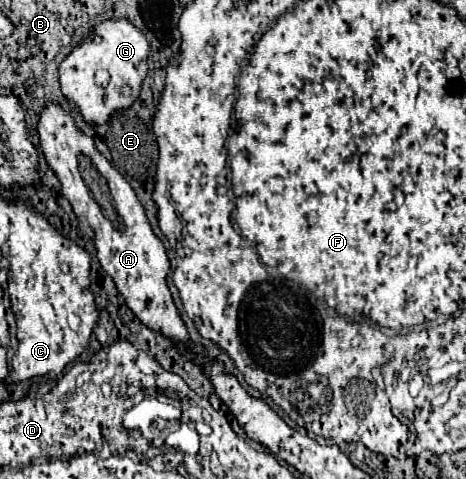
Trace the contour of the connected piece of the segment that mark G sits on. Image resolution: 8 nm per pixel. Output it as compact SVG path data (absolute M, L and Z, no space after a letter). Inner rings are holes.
M110 19L110 21L104 21L100 23L98 27L98 35L94 39L86 39L82 45L78 45L76 49L72 49L72 53L60 63L60 91L64 93L64 97L68 101L72 101L78 109L78 113L82 115L82 119L88 123L88 125L104 125L116 111L124 111L128 107L134 105L134 101L138 99L140 95L140 89L142 89L142 81L148 73L148 39L126 19ZM98 69L106 69L108 75L110 75L110 81L108 81L108 91L104 87L98 87L94 83L94 75ZM122 85L128 85L130 87L130 95L124 97L120 93Z

